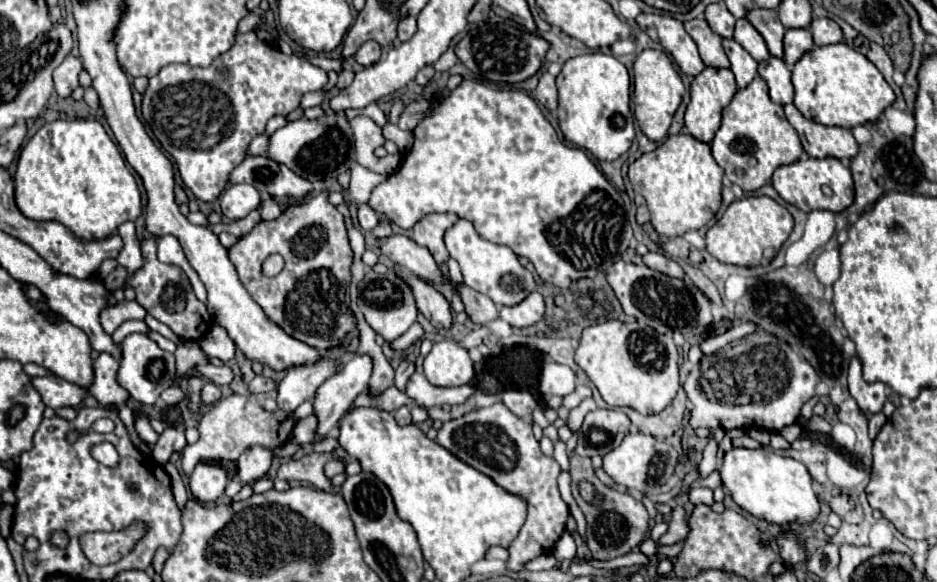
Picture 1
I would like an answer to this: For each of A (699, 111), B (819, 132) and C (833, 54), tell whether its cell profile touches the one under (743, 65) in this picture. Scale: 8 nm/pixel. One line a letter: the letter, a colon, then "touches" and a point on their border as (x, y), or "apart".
A: touches (734, 77)
B: apart
C: apart

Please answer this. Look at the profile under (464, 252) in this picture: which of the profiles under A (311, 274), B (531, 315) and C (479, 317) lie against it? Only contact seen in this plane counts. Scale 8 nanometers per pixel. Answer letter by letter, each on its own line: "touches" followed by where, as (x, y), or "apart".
A: apart
B: touches (519, 301)
C: touches (482, 293)

